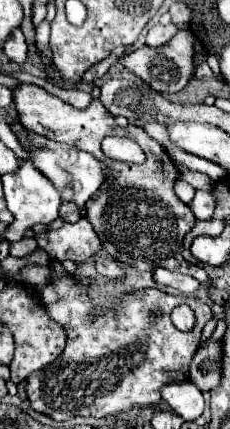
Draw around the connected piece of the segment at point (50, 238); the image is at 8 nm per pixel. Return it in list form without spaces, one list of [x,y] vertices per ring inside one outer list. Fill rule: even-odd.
[[[84,217],[78,223],[62,223],[62,227],[54,231],[40,233],[36,239],[52,261],[70,259],[82,263],[102,249],[98,235],[90,227],[90,221]]]

